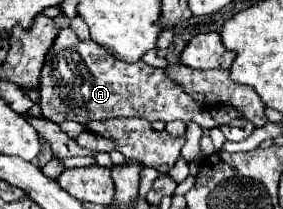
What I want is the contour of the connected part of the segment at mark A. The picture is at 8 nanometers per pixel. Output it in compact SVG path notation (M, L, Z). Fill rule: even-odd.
M60 28L50 52L46 54L44 66L42 66L42 76L40 76L40 106L42 114L46 120L52 120L56 124L62 124L64 120L74 120L80 124L88 124L90 120L106 120L106 118L116 118L116 116L140 116L146 118L148 122L162 120L162 122L172 122L172 120L182 120L184 124L196 122L202 128L218 128L216 120L210 116L206 108L202 108L198 102L194 102L182 88L170 80L162 68L148 66L144 62L132 62L126 64L122 60L114 60L102 46L98 46L92 40L80 42L76 34L70 28ZM78 52L78 62L74 62L72 54Z

